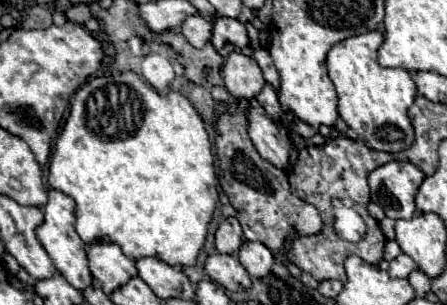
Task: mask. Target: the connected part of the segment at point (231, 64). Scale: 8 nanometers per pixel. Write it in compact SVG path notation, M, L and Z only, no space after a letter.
M232 52L226 58L222 78L226 90L234 98L256 98L266 84L256 60L242 52Z

